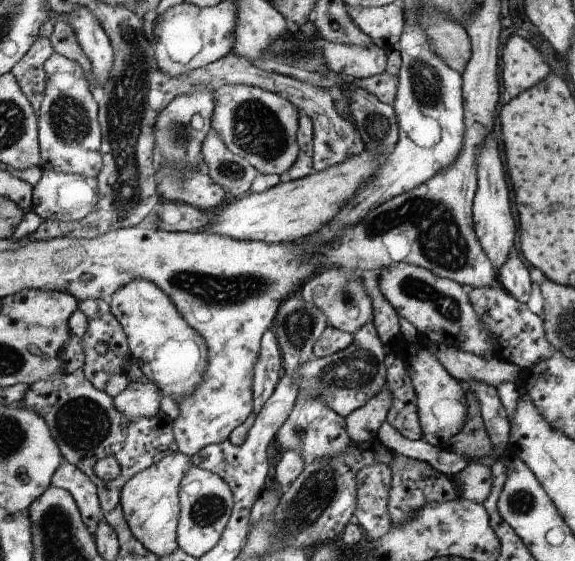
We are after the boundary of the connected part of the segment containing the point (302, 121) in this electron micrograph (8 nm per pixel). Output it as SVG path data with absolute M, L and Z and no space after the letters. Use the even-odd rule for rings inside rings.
M299 113L299 156L288 172L281 176L282 181L301 179L315 172L312 168L312 121L306 113Z

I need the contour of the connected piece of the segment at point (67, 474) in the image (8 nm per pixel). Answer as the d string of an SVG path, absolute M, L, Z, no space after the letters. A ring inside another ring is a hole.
M66 460L55 470L55 474L51 478L51 486L71 491L78 503L79 510L82 512L83 521L94 537L99 520L104 518L97 486L86 476L85 472Z

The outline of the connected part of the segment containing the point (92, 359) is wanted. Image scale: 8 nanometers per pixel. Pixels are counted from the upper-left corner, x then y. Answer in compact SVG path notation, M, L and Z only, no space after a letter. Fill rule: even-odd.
M84 299L78 302L79 309L90 318L90 326L85 335L85 363L80 372L89 379L94 386L104 391L111 376L116 373L124 373L124 362L126 355L130 355L130 343L127 333L120 324L119 319L112 314L111 306L105 300Z

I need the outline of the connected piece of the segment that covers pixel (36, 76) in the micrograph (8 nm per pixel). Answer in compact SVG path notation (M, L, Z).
M40 36L32 45L27 56L22 58L11 70L36 112L40 110L47 84L47 75L43 65L54 52L55 49L51 45L50 39Z

